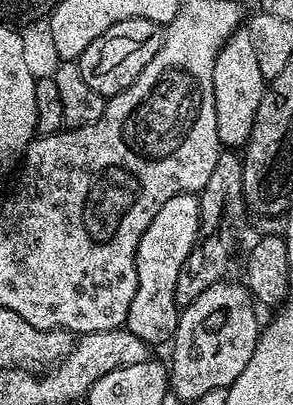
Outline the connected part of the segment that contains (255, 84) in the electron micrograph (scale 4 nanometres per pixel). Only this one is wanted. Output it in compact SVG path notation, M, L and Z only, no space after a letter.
M240 27L234 31L217 53L216 64L213 65L213 99L216 101L216 129L218 142L228 149L238 149L245 146L250 139L252 125L255 123L256 111L263 100L267 80L264 79L257 63L257 54L253 50L253 42L249 28Z

